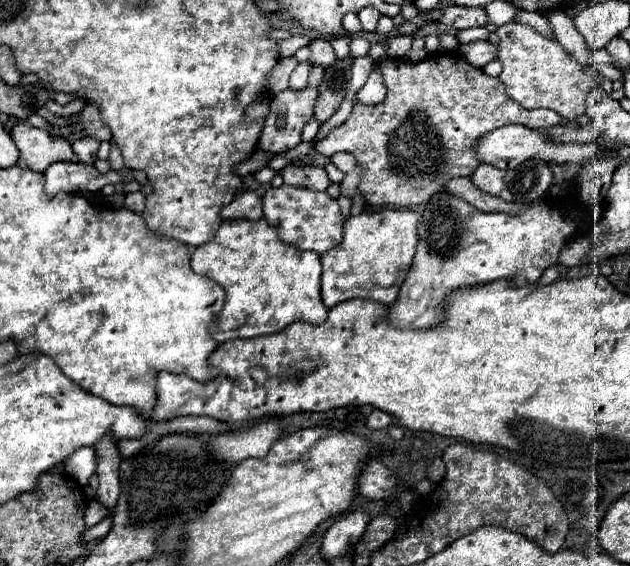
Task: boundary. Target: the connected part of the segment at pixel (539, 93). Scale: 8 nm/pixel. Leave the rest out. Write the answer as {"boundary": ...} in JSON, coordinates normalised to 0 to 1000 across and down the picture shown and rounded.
{"boundary":[[[808,41],[792,48],[789,62],[795,65],[789,97],[798,111],[795,143],[811,175],[833,193],[878,193],[900,214],[929,200],[932,168],[941,150],[957,143],[957,136],[938,133],[932,118],[922,118],[881,69],[865,69],[840,44]]]}

